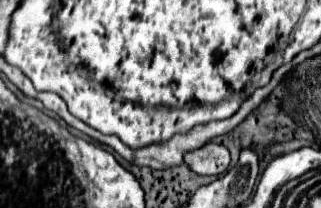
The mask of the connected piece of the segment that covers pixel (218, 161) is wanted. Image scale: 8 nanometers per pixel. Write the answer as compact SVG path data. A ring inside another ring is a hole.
M208 142L202 148L184 154L184 162L196 172L196 174L224 174L230 166L230 152L222 144Z

